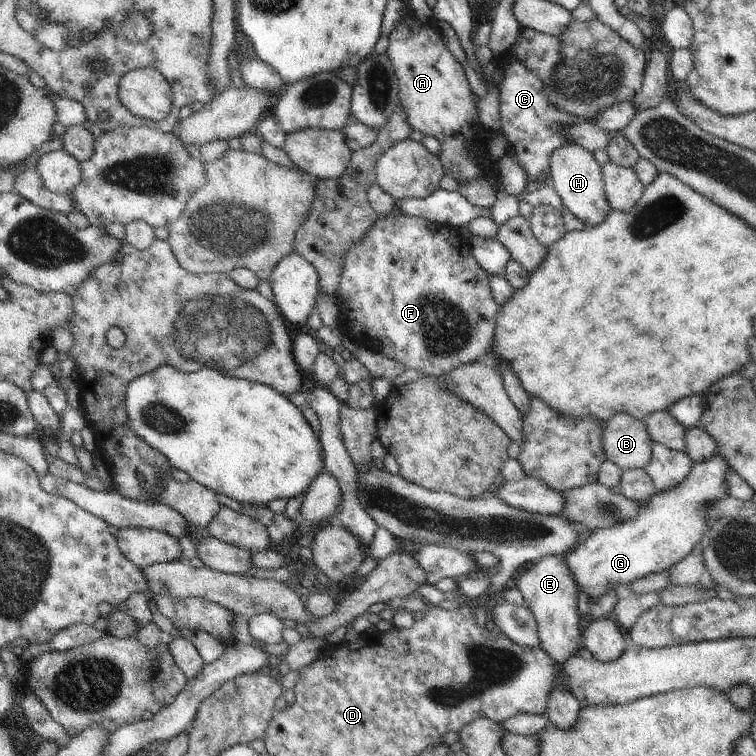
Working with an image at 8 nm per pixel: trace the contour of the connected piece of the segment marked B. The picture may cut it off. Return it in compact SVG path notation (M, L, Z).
M616 414L604 425L601 444L608 461L623 470L645 470L652 458L653 441L645 420Z

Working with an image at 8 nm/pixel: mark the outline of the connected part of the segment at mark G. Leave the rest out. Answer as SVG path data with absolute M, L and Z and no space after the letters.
M716 452L708 462L694 462L690 474L678 486L652 494L650 500L644 506L640 506L640 514L636 514L636 518L630 518L626 522L618 522L612 528L598 528L584 544L578 545L574 552L566 554L566 566L570 568L574 580L576 580L578 592L587 592L588 599L592 602L598 602L604 594L617 591L621 585L626 587L632 582L648 576L648 574L670 570L674 565L680 563L696 548L696 544L704 539L711 520L706 514L706 504L718 502L720 498L730 496L728 488L726 488L726 474L728 472L734 472L734 468L722 458L720 452Z

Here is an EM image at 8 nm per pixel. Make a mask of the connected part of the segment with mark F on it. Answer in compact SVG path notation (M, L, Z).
M394 212L382 219L378 219L372 228L362 236L360 242L356 242L342 263L342 276L340 284L336 288L338 297L339 321L338 331L352 340L357 347L370 349L374 352L384 353L388 358L400 362L405 369L422 370L426 375L439 376L448 374L460 366L473 364L479 360L483 360L492 352L492 342L494 342L494 331L496 328L496 312L499 310L499 304L492 296L490 290L490 275L480 268L480 264L476 262L472 256L471 243L468 242L461 234L454 233L454 229L450 226L442 226L424 218L416 218L416 216L408 216L400 212Z

